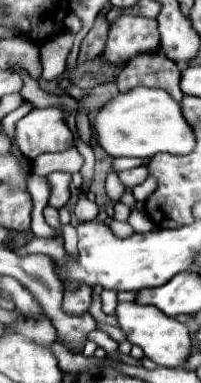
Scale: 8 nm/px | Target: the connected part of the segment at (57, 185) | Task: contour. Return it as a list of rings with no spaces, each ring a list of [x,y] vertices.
[[[52,172],[48,176],[48,184],[50,184],[50,200],[48,200],[48,204],[56,206],[56,208],[62,208],[70,198],[70,190],[68,190],[70,182],[72,182],[72,174]]]

